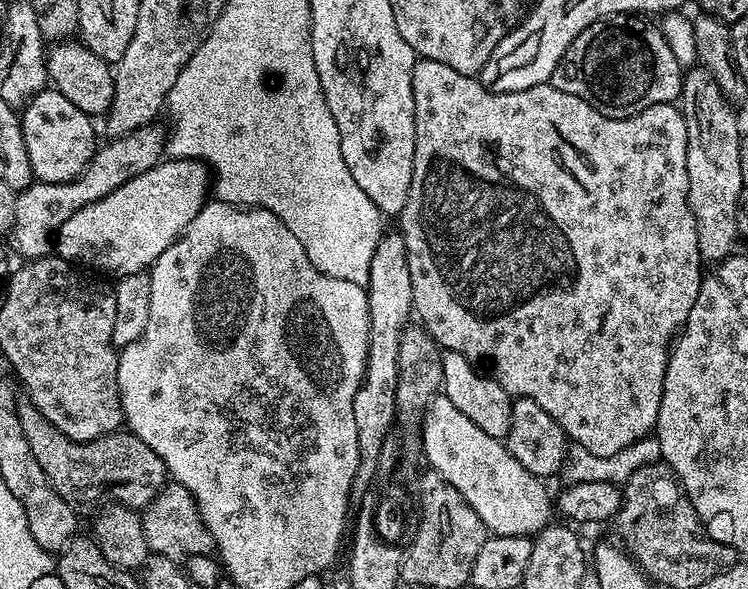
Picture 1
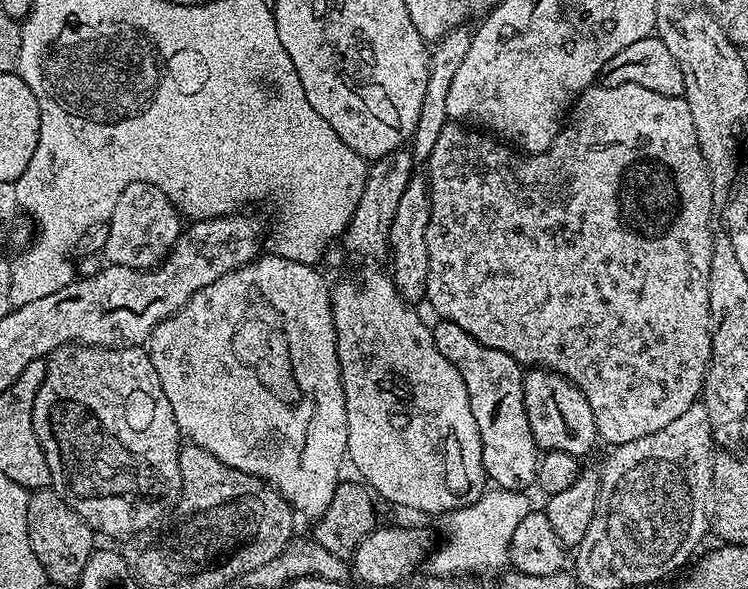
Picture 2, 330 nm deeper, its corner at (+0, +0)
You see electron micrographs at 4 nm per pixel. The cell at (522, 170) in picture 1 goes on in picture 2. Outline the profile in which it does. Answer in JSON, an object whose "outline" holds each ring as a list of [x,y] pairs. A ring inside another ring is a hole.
{"outline":[[[637,84],[593,86],[576,97],[570,119],[551,146],[544,152],[531,154],[521,154],[483,131],[471,132],[468,128],[471,127],[460,122],[442,126],[442,134],[426,165],[428,188],[432,191],[430,226],[426,226],[426,250],[430,250],[426,300],[432,303],[435,315],[462,326],[462,330],[482,342],[482,346],[510,354],[521,366],[549,368],[565,376],[586,394],[586,402],[590,402],[590,410],[594,410],[597,437],[608,446],[646,438],[646,434],[655,434],[682,418],[682,414],[701,399],[704,376],[712,362],[714,323],[710,310],[710,260],[714,239],[712,187],[687,100],[683,96],[658,94]]]}

